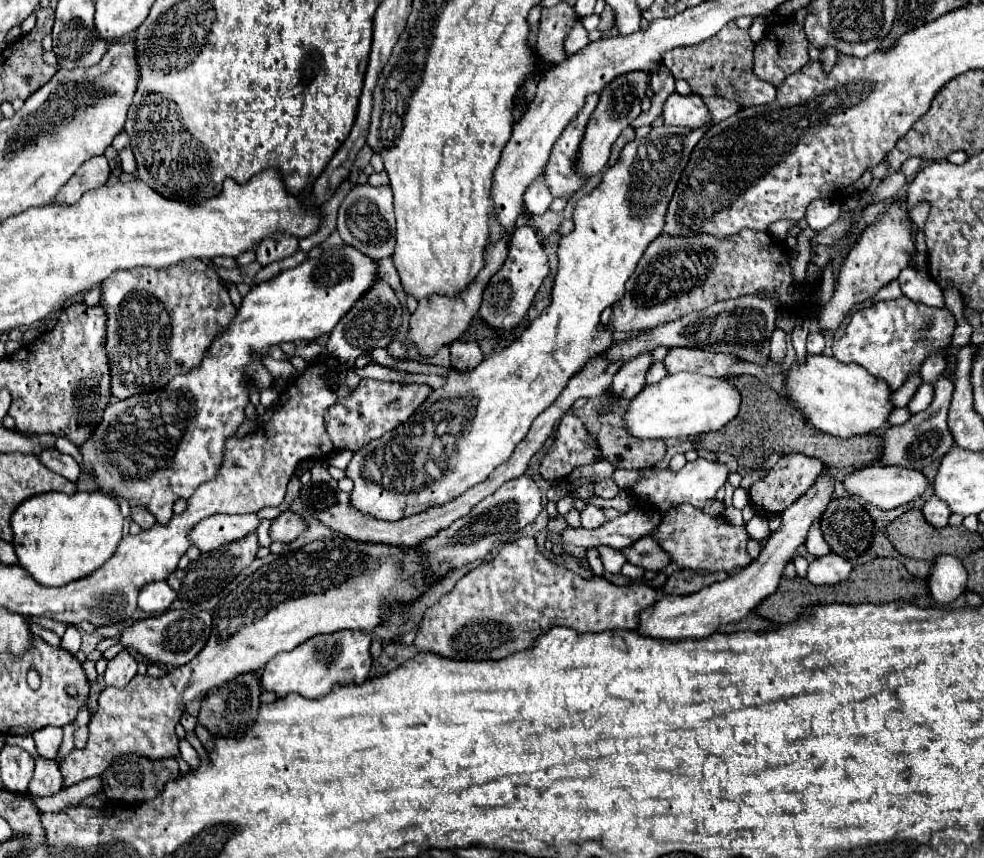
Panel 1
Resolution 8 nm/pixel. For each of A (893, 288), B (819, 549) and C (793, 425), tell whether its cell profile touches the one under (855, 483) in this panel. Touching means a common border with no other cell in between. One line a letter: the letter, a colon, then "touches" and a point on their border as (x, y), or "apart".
A: apart
B: apart
C: touches (862, 466)

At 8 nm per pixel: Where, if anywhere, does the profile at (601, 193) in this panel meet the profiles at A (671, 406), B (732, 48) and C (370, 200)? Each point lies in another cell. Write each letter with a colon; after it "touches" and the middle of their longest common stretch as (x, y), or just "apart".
A: apart
B: touches (725, 97)
C: apart

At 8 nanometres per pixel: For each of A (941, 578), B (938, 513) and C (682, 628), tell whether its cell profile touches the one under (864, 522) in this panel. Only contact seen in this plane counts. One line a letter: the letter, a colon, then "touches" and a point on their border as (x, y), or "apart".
A: apart
B: apart
C: touches (824, 509)

